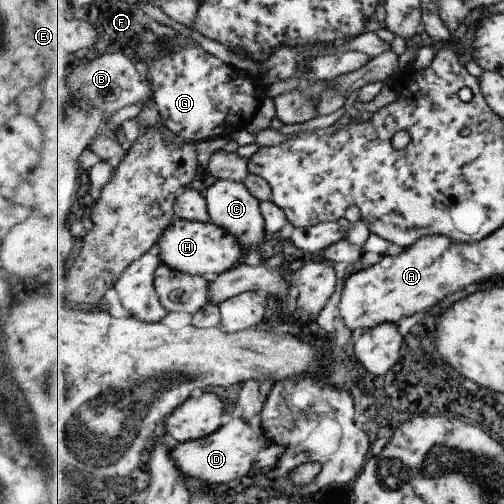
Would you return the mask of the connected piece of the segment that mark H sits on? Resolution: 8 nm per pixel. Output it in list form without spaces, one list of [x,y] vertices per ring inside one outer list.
[[[178,218],[165,232],[157,247],[160,249],[162,263],[166,263],[170,268],[209,279],[217,278],[223,275],[223,272],[238,267],[246,256],[246,250],[238,237],[226,229],[211,222],[203,223]]]

